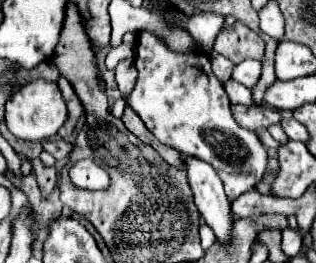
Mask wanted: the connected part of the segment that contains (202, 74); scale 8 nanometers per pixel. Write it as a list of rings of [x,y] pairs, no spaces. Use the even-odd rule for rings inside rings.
[[[140,31],[136,49],[138,81],[126,103],[140,115],[154,137],[178,149],[186,157],[210,163],[224,183],[230,201],[256,189],[268,167],[268,151],[254,131],[236,123],[228,95],[212,73],[210,57],[204,53],[174,53],[148,31]]]

